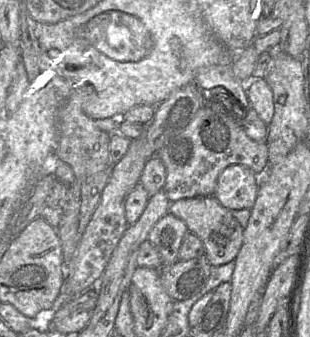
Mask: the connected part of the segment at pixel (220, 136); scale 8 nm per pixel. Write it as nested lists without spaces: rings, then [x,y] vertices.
[[[200,107],[191,121],[170,138],[156,153],[165,167],[162,189],[169,201],[198,196],[212,196],[220,172],[231,164],[242,164],[259,177],[268,168],[265,141],[252,140],[241,124],[227,112]]]

